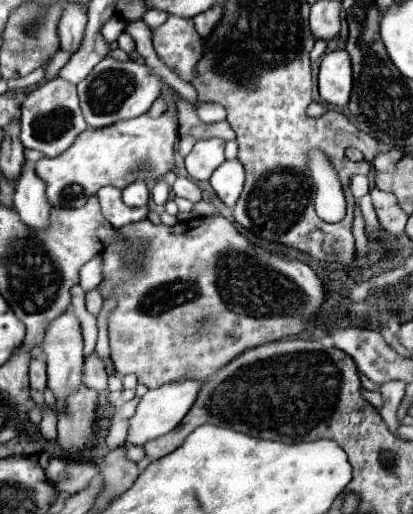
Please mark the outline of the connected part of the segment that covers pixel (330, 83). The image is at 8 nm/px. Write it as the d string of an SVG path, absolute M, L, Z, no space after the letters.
M344 49L326 53L320 63L320 97L324 103L344 107L352 91L352 67Z

